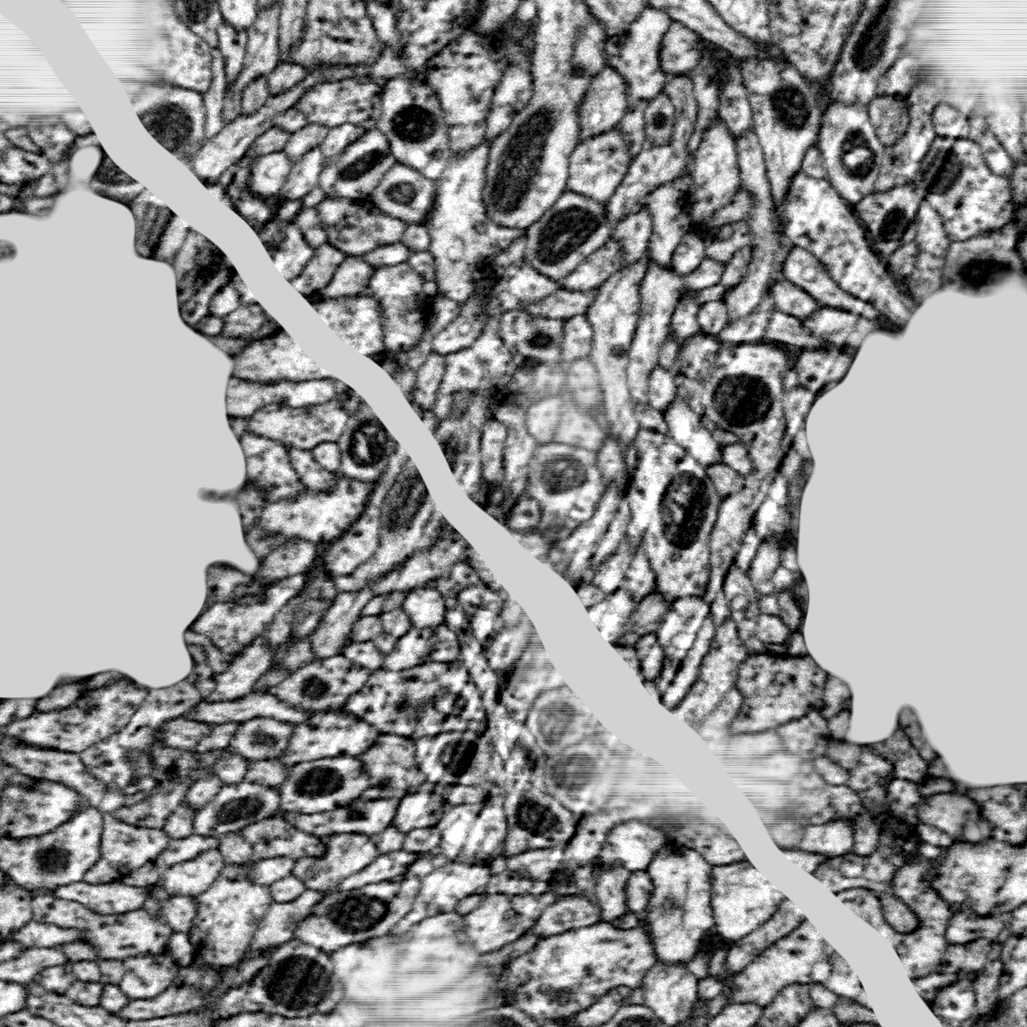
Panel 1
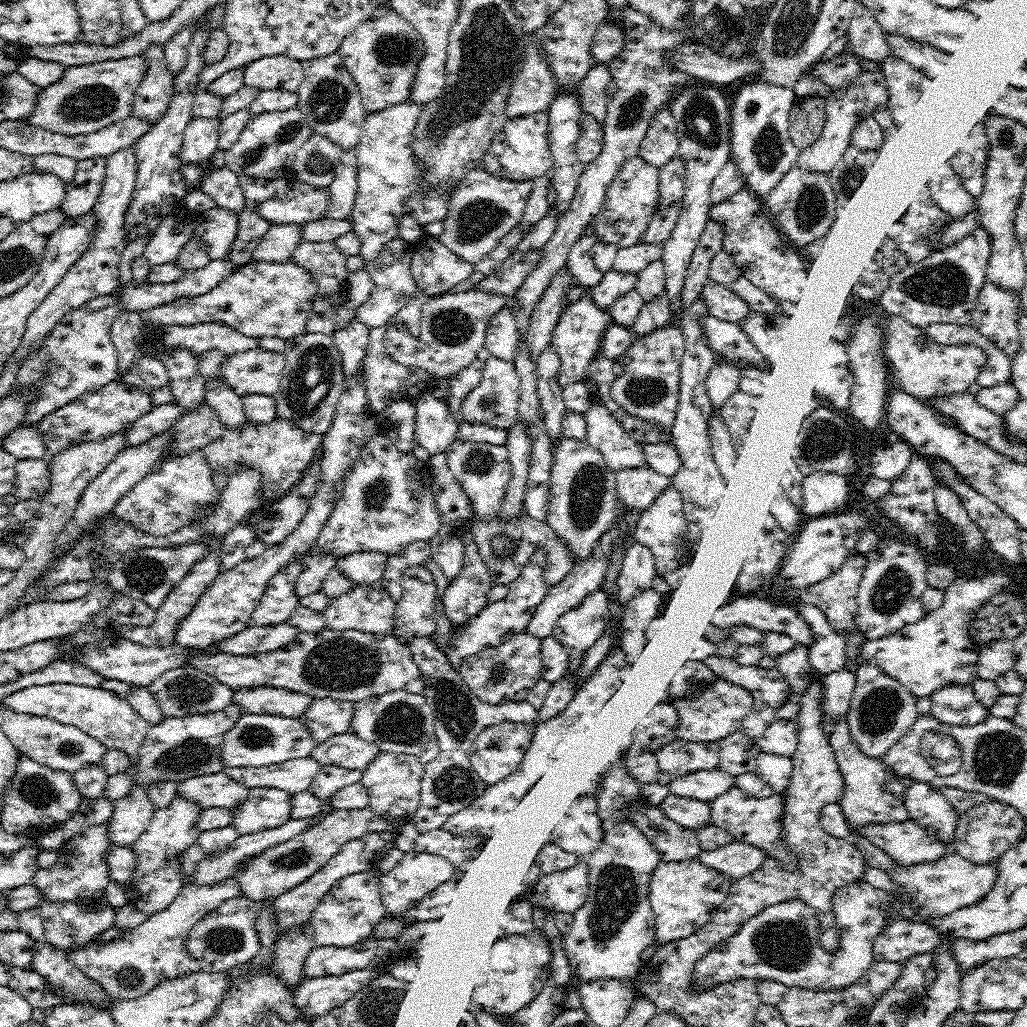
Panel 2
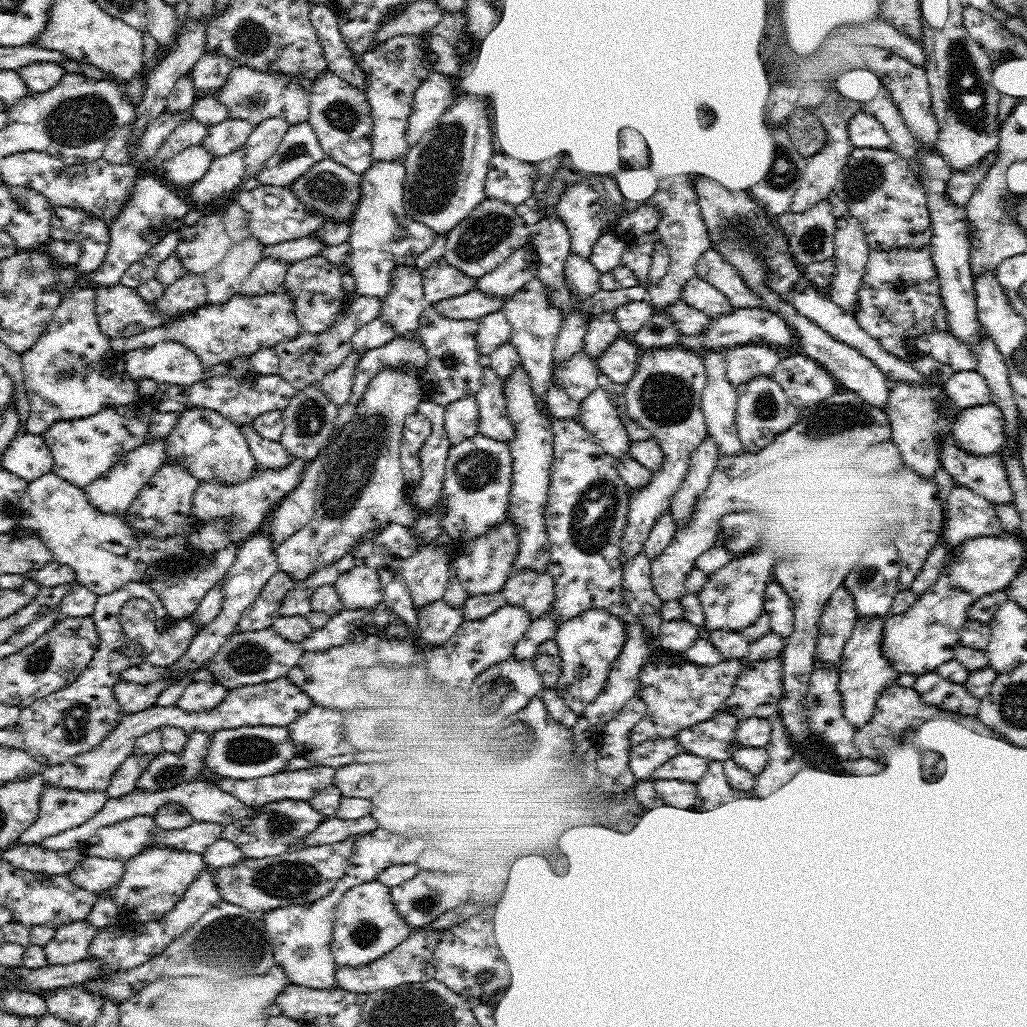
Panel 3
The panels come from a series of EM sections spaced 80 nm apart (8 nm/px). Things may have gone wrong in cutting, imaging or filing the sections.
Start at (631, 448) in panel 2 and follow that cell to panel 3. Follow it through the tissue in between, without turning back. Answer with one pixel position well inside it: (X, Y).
(600, 418)

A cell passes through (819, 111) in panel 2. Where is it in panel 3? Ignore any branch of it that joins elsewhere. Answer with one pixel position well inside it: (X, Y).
(808, 135)

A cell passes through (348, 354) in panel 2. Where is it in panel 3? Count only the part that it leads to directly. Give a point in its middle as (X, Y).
(339, 384)

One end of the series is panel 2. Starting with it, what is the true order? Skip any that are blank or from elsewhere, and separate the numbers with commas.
2, 1, 3

